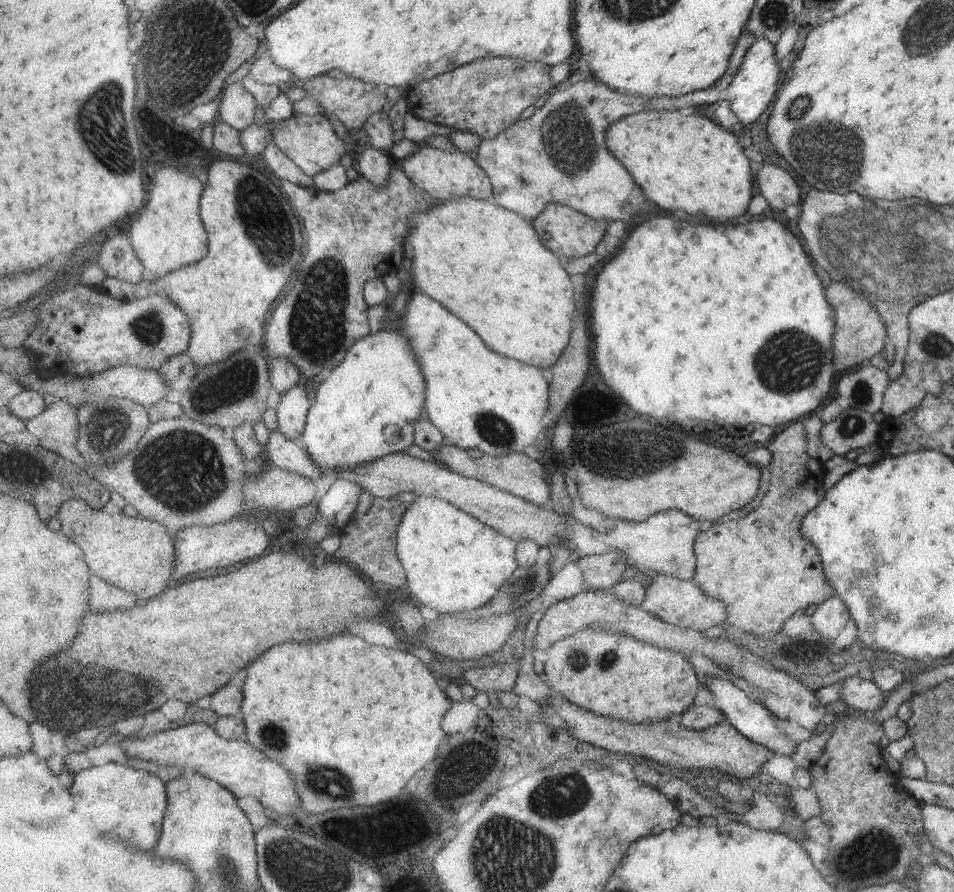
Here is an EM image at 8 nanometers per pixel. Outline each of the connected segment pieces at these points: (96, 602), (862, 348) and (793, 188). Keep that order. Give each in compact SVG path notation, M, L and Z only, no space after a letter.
M93 575L89 578L89 610L101 612L101 610L127 610L137 604L137 596L131 592L125 592L103 578Z
M833 281L825 290L825 298L834 312L834 331L832 334L832 363L834 370L847 370L868 363L883 348L886 336L881 317L870 305L865 294L855 292L845 282Z
M777 165L761 166L755 174L755 186L759 194L765 198L770 210L781 212L785 206L797 204L799 200L797 184Z

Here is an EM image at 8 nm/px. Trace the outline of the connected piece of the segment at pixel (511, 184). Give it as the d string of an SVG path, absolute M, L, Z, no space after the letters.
M745 31L736 40L733 52L729 57L727 70L717 79L713 86L705 92L695 91L683 98L647 98L633 96L612 89L601 81L588 78L574 85L562 84L557 86L550 94L547 102L535 110L528 119L519 120L505 132L491 139L481 139L473 156L477 165L485 170L491 180L493 194L497 205L519 212L527 220L535 220L551 203L561 203L570 206L583 214L597 220L621 220L623 223L631 222L633 216L639 212L641 204L647 199L644 190L638 185L634 176L627 167L610 151L607 146L607 131L618 120L645 111L678 111L683 108L697 108L707 106L715 100L723 99L724 90L731 82L739 68L745 51L754 38Z

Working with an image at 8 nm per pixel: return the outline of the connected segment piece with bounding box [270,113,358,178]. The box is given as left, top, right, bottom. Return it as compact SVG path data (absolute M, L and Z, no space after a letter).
M296 113L291 118L280 123L271 123L270 128L274 134L273 142L291 159L301 167L310 177L315 178L320 172L330 169L332 166L341 165L343 155L347 152L357 154L358 145L354 145L351 135L341 140L337 132L333 130L333 124L329 122L323 113L305 115Z

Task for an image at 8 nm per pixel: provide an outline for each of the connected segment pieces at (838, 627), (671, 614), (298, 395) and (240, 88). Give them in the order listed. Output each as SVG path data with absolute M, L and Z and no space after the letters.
M836 596L820 602L808 617L811 628L831 642L845 626L848 614L845 605Z
M663 574L649 577L649 584L640 607L663 622L692 631L705 630L718 624L724 625L726 618L725 606L721 601L707 597L692 581L684 581Z
M304 383L292 388L286 395L281 396L276 408L277 430L289 440L300 441L302 434L306 431L309 408L312 405Z
M231 83L223 92L220 117L238 131L244 131L255 122L258 104L243 83Z

